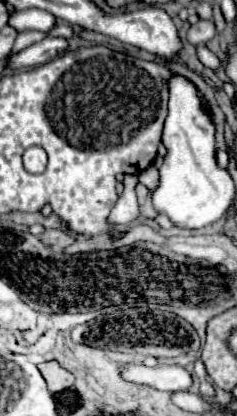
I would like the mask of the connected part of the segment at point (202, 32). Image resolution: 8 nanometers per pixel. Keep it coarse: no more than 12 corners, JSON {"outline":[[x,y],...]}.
{"outline":[[197,21],[187,31],[187,41],[203,45],[215,37],[213,21]]}

